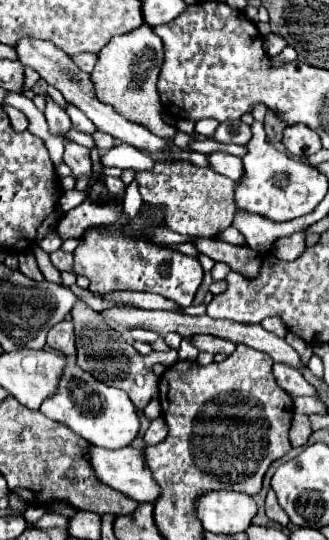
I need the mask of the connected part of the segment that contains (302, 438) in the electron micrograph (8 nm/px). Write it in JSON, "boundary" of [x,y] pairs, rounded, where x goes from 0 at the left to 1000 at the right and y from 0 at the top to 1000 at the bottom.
{"boundary":[[[897,769],[878,794],[878,817],[891,828],[915,828],[945,809],[945,780],[933,769]]]}

